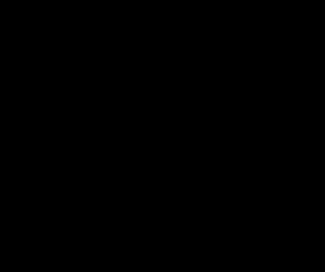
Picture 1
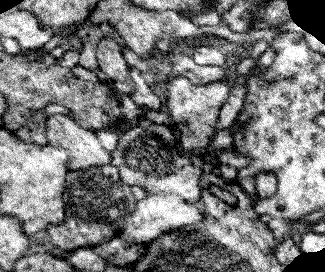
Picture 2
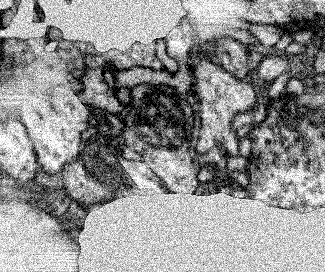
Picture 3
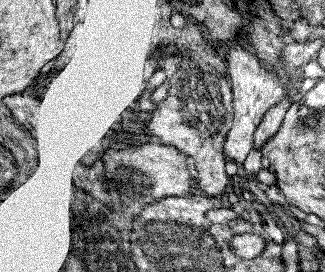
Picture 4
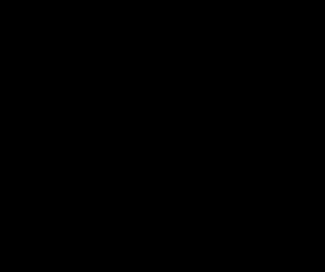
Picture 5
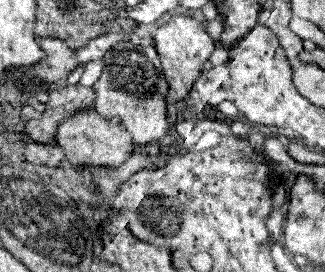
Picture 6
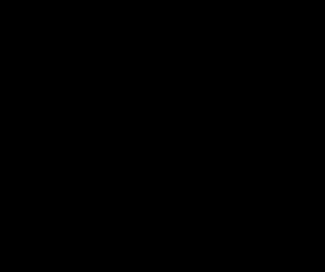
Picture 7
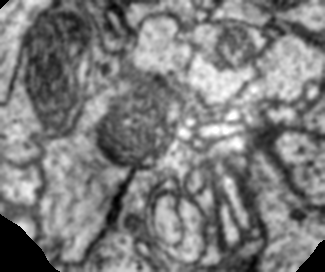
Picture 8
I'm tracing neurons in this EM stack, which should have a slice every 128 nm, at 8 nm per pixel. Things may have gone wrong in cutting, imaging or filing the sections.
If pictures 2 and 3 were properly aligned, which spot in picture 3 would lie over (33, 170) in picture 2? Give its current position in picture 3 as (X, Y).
(69, 121)

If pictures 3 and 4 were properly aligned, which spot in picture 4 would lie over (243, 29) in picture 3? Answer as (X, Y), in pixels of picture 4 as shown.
(297, 52)

